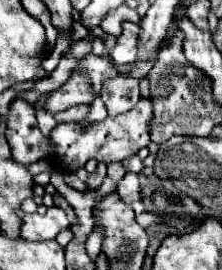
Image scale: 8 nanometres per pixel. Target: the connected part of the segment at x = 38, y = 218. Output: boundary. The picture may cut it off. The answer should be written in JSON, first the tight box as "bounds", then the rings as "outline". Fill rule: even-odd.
{"bounds":[22,207,70,241],"outline":[[[60,207],[46,209],[44,213],[26,213],[22,219],[22,235],[32,241],[54,239],[60,231],[68,229],[70,221]]]}

